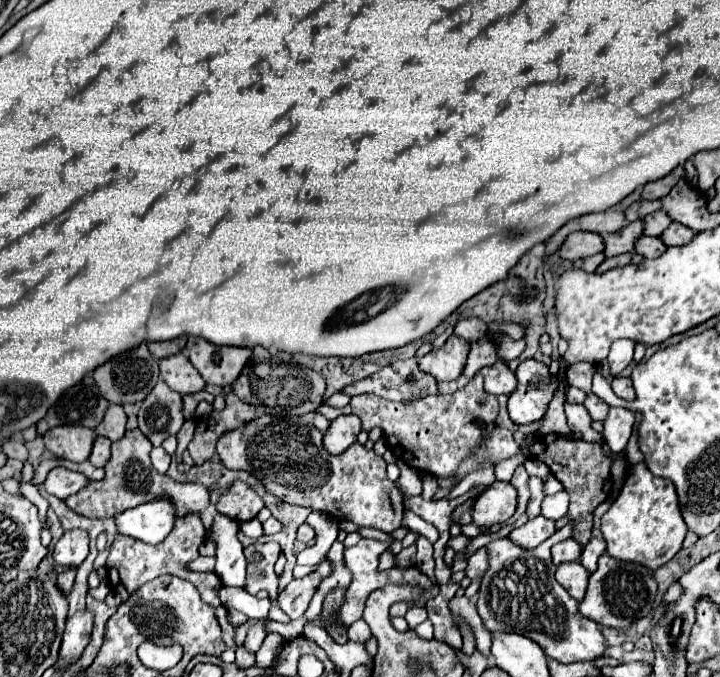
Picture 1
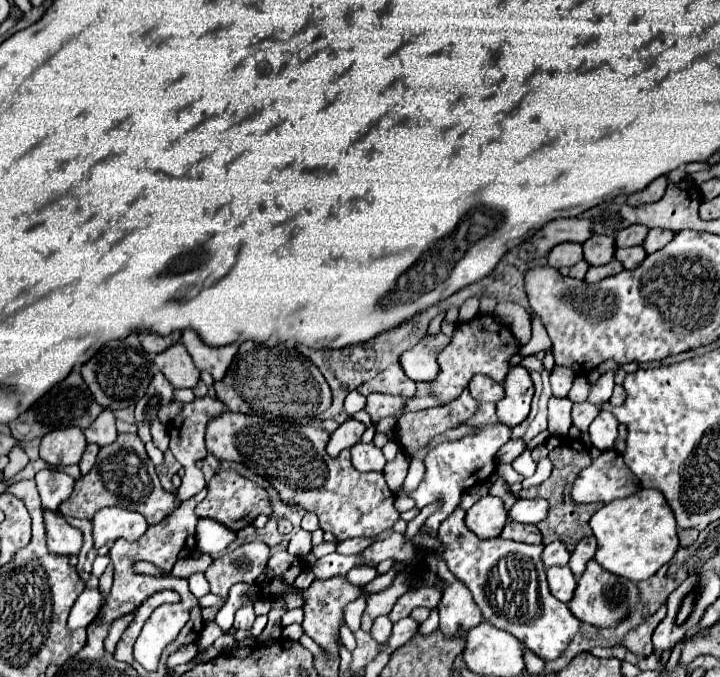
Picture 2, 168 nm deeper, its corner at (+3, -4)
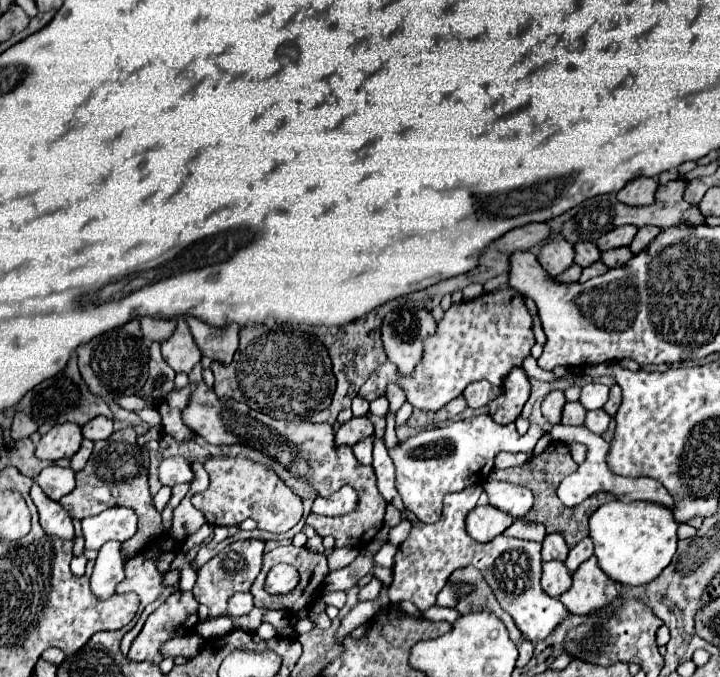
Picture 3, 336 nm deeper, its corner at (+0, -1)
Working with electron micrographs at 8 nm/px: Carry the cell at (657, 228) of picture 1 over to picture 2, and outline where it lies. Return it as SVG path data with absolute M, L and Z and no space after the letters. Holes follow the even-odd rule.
M632 225L622 229L616 235L616 247L632 247L632 245L642 245L644 237L648 235L648 227L646 225Z

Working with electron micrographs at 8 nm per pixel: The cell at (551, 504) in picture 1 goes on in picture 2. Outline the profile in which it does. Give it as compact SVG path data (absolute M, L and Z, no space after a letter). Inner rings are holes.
M542 497L536 499L518 499L514 503L514 507L510 509L510 519L518 521L518 523L540 523L544 521L544 517L548 517L548 501L544 501Z

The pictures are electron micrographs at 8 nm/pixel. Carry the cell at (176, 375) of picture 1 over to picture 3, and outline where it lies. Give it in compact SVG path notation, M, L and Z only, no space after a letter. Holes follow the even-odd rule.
M179 318L171 338L161 342L161 354L175 372L189 372L201 360L201 352L189 332L185 318Z

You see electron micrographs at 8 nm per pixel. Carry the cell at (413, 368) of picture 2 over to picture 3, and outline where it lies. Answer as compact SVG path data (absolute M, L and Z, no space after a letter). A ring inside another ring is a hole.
M407 302L395 310L391 310L383 324L381 324L381 338L383 338L383 348L387 350L387 358L389 362L393 362L403 374L411 374L413 368L417 366L421 354L423 354L423 342L427 336L433 336L435 334L435 320L431 316L429 310L425 308L415 308L413 302Z

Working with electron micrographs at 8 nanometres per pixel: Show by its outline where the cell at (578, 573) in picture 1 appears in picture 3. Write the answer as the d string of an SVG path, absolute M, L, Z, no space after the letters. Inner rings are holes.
M543 562L541 588L549 596L561 596L571 588L571 574L563 562Z

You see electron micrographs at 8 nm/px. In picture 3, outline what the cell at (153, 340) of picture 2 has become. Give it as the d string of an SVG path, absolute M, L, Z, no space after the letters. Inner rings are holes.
M147 316L141 318L141 332L147 342L153 342L153 340L163 342L165 338L171 336L175 326L177 326L175 320L157 320L157 318L147 318Z

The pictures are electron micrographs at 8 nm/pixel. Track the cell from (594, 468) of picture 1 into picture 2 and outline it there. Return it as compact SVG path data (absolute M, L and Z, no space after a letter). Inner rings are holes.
M548 437L546 439L546 443L544 443L546 447L548 447L548 459L552 461L552 475L542 483L542 485L538 485L538 487L529 489L522 489L518 492L516 497L523 498L523 492L529 492L529 495L544 497L544 499L548 499L550 501L550 515L548 515L548 519L544 519L544 521L540 521L538 523L538 529L542 531L542 535L544 535L544 545L548 545L548 543L552 543L552 541L562 541L566 547L568 547L568 551L574 551L576 549L576 545L578 545L578 541L582 541L584 537L588 537L588 535L592 535L592 529L590 529L590 525L588 525L588 521L590 521L590 517L602 507L602 505L598 505L598 503L588 503L588 505L576 505L574 501L572 501L572 497L570 497L570 491L572 491L572 481L578 477L578 473L584 469L584 467L588 467L590 463L592 463L592 459L590 459L590 453L588 453L588 447L580 441L580 439L572 439L572 437Z

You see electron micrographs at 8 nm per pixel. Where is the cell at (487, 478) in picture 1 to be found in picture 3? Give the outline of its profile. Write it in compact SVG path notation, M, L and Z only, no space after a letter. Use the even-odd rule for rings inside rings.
M373 578L367 586L363 586L361 590L359 590L359 602L365 602L365 600L375 600L375 598L379 598L379 592L381 592L381 582L377 580L377 578Z

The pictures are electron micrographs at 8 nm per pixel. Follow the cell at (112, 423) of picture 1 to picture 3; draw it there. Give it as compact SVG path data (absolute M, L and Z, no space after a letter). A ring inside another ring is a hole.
M97 416L97 418L93 418L91 422L87 422L87 424L83 426L83 436L85 436L87 440L93 440L93 442L105 440L105 438L109 438L111 434L113 434L113 420L109 420L109 418L105 418L105 416Z

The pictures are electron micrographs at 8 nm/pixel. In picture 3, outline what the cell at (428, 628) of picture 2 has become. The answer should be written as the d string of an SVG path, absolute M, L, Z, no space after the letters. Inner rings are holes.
M467 488L455 494L447 494L443 500L443 514L433 524L415 522L409 538L399 546L393 564L393 582L387 588L387 596L391 602L413 602L421 612L435 605L435 598L441 588L447 584L449 576L459 570L473 566L477 568L491 590L495 592L501 608L509 612L517 624L517 628L531 642L545 640L553 628L567 616L567 608L559 602L559 598L551 598L541 590L541 544L497 536L487 544L475 542L465 532L465 518L481 496L483 488Z

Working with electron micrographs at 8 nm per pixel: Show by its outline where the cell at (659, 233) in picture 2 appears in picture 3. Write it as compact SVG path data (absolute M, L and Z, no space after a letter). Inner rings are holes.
M643 226L643 228L639 228L637 234L635 234L635 238L633 238L633 242L629 244L629 250L633 254L641 252L657 234L659 234L659 228L655 228L655 226Z

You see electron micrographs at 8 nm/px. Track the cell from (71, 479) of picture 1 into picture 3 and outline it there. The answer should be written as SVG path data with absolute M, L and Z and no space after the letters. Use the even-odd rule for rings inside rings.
M49 466L35 480L51 500L59 500L75 488L75 472L71 468Z

